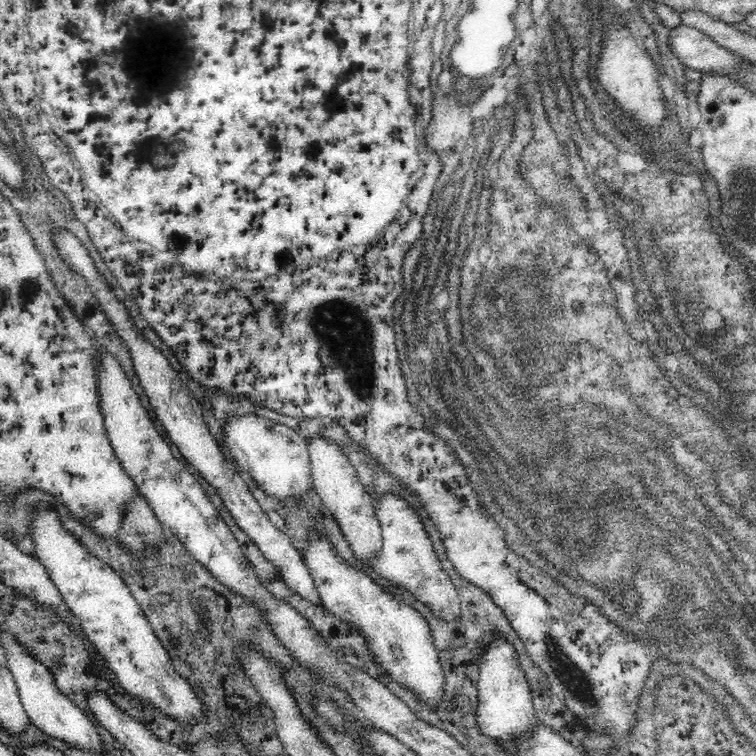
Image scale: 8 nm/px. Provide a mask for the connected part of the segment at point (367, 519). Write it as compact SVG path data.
M322 435L310 438L306 445L309 465L312 466L313 489L339 523L355 557L371 565L374 552L381 546L381 529L373 515L372 497L365 492L364 486L358 481L355 467L349 458L342 454L344 448L326 440Z

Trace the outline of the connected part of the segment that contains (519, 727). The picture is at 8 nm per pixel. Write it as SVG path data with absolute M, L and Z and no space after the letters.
M496 635L477 658L479 666L478 710L476 723L485 735L497 740L501 750L516 753L514 742L510 741L510 732L524 731L530 723L536 722L536 713L530 700L530 688L526 682L524 668L520 666L514 645L504 635Z

